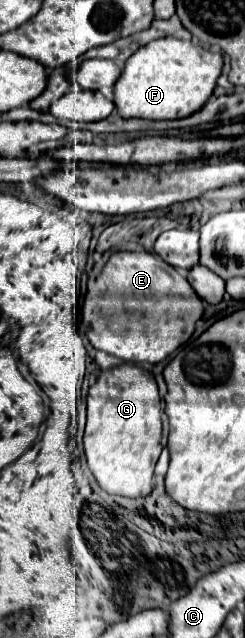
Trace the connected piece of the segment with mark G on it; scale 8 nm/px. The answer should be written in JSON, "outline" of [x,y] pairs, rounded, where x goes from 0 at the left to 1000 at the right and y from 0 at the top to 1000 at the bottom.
{"outline":[[[486,571],[420,580],[351,624],[347,718],[396,759],[510,781],[592,781],[624,768],[624,737],[657,699],[657,621],[608,580]]]}

